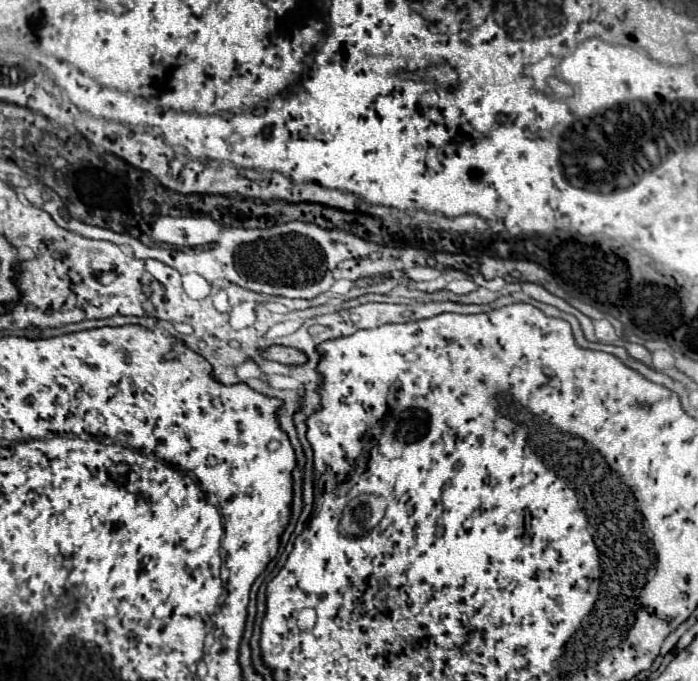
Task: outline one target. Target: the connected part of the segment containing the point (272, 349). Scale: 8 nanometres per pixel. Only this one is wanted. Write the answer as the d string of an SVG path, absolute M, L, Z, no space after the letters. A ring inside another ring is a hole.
M269 346L263 350L263 356L267 360L275 360L285 366L301 366L307 362L305 352L301 352L297 348L289 348L289 346Z

